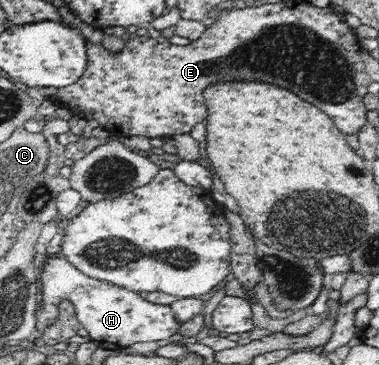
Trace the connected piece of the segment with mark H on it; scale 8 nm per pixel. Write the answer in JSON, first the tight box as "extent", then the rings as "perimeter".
{"extent":[35,253,181,348],"perimeter":[[[61,253],[50,256],[45,262],[38,276],[42,285],[42,304],[35,310],[35,328],[41,333],[57,322],[58,308],[63,301],[70,301],[74,305],[80,325],[88,331],[91,341],[97,341],[100,347],[126,348],[136,342],[168,339],[179,332],[181,323],[174,316],[170,305],[153,304],[129,289],[89,278]]]}

